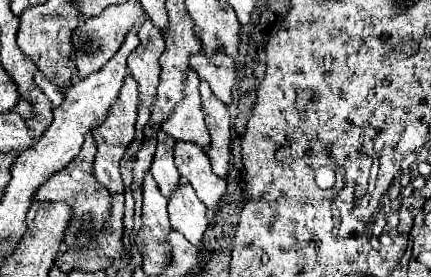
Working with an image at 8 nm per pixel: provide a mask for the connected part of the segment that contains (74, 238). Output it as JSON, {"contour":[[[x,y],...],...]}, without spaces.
{"contour":[[[89,134],[89,138],[85,138],[85,144],[89,144],[89,164],[85,160],[71,162],[65,170],[61,170],[61,174],[57,174],[49,182],[45,182],[45,186],[41,186],[41,190],[37,190],[37,198],[35,198],[35,200],[65,202],[73,208],[73,226],[67,226],[65,236],[63,236],[63,242],[67,244],[69,250],[83,250],[91,242],[95,242],[105,232],[103,228],[107,228],[107,222],[111,216],[111,194],[93,176],[93,160],[95,160],[97,148],[95,148],[95,140],[91,134]]]}

